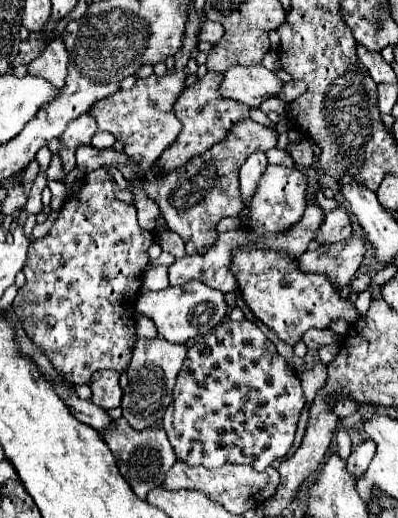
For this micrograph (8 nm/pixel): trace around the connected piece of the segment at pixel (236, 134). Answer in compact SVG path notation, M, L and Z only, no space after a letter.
M245 118L237 122L233 130L229 130L225 140L209 148L205 154L193 156L185 166L165 172L159 170L157 164L153 164L149 172L145 172L143 176L139 174L139 164L133 158L113 148L97 150L89 144L83 144L77 148L75 154L77 154L77 168L81 172L91 172L107 164L115 166L123 174L123 178L129 180L133 186L141 184L143 192L159 206L169 230L177 232L183 238L183 242L189 242L187 254L197 254L205 252L205 248L209 248L215 242L217 238L215 226L219 224L219 220L223 220L225 216L237 216L243 210L245 204L239 196L239 168L243 166L247 156L257 150L261 152L271 150L277 144L277 136L279 134L273 128L267 128L251 118Z

